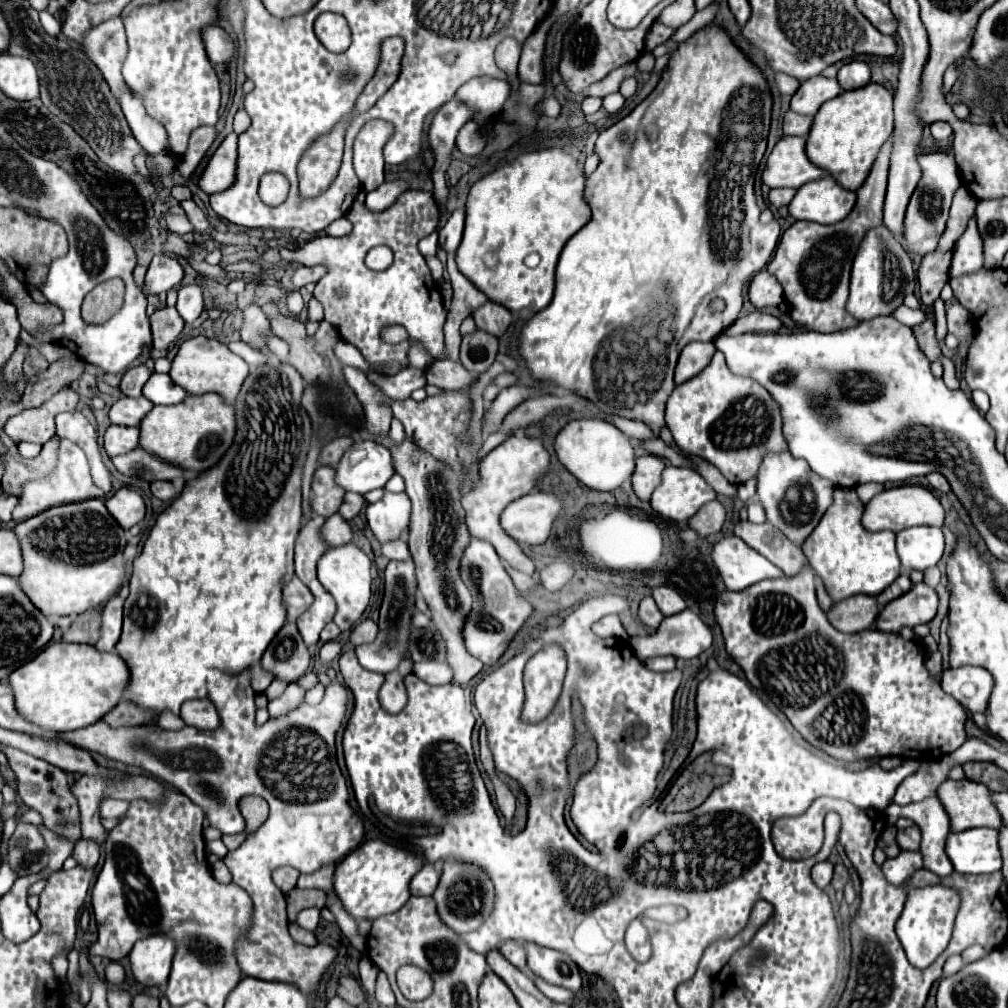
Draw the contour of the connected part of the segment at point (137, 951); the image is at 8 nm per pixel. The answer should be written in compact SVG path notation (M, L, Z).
M154 934L138 940L130 952L134 978L144 986L166 984L174 950L176 942L164 934Z

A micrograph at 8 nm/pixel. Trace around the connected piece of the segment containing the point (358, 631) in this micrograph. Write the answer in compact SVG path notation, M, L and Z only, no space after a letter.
M362 620L350 634L350 642L352 646L358 644L366 644L366 642L374 642L374 638L378 636L378 624L374 620Z

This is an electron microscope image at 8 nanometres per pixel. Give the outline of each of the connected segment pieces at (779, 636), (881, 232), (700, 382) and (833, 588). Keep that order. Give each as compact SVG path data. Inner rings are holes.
M810 568L802 570L800 574L792 576L792 578L780 578L780 580L764 580L758 582L742 592L730 592L726 590L724 594L718 596L716 600L716 620L722 628L724 634L724 642L726 642L726 652L734 658L734 662L744 670L748 682L758 688L764 690L770 700L788 716L788 720L792 722L792 726L816 748L822 748L826 754L844 760L844 762L852 762L852 760L860 760L860 758L882 758L882 756L902 756L902 758L914 758L914 760L936 760L942 754L950 754L954 750L958 750L964 742L966 742L966 730L964 730L964 722L966 722L966 712L962 710L960 702L956 702L954 698L950 698L946 692L942 692L942 688L938 684L934 684L928 676L926 670L926 652L922 650L922 646L918 646L920 642L916 640L904 640L898 634L892 632L882 632L882 630L874 630L868 628L864 632L858 634L844 634L840 630L836 630L826 614L822 612L822 608L818 606L816 600L816 592L814 592L814 572Z
M886 226L874 228L864 236L862 246L854 258L846 312L850 312L850 316L854 316L856 320L892 316L894 310L898 306L902 306L904 292L908 290L910 284L912 284L912 292L914 292L918 286L918 278L916 278L916 270L912 266L908 252L902 248L900 240L894 238L894 234Z
M716 352L712 362L698 376L674 388L666 406L666 424L682 454L700 456L712 462L724 474L724 478L736 484L744 484L746 480L756 478L760 462L768 452L788 450L788 444L782 434L782 414L778 402L758 382L732 374L724 362L722 352Z
M836 488L832 506L826 510L816 530L802 544L810 566L824 580L824 586L834 602L854 594L878 596L900 576L896 534L890 530L868 532L860 522L862 514L864 504L858 500L856 492L852 488Z

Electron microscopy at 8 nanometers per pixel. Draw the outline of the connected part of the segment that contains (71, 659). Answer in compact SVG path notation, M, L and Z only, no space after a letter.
M54 642L32 662L10 674L14 704L26 722L48 732L72 732L86 728L114 708L128 684L126 662L116 652L98 652L88 644Z

